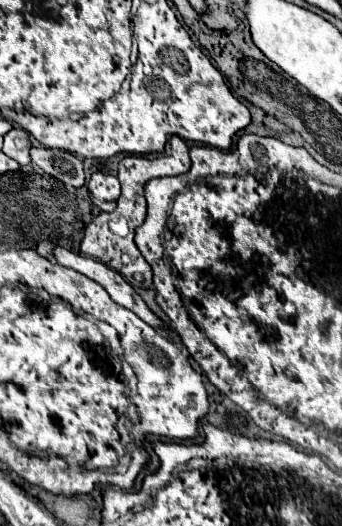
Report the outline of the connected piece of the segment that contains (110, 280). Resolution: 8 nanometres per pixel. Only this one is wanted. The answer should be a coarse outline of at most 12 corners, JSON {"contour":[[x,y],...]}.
{"contour":[[52,248],[58,264],[98,282],[116,304],[146,324],[158,316],[116,270],[98,260]]}

